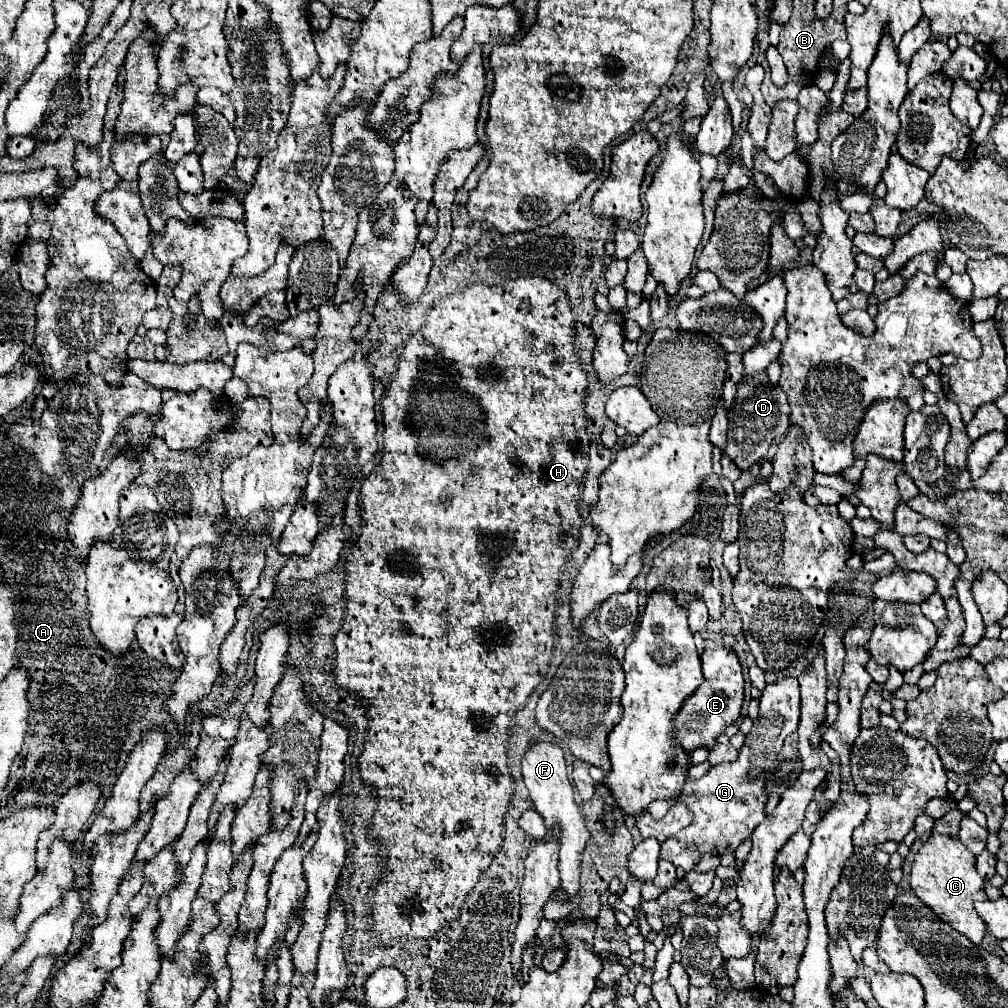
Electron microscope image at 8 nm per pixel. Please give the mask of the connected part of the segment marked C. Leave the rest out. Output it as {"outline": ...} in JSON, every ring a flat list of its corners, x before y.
{"outline":[[931,835,927,843,919,849,911,869,911,889,915,891,915,895,923,903,927,903,935,911,935,915,939,915,939,919,963,933,975,945,983,943,987,931,985,923,973,909,975,901,987,899,983,885,983,879,979,879,979,873,975,871,973,853,959,839,949,835]]}

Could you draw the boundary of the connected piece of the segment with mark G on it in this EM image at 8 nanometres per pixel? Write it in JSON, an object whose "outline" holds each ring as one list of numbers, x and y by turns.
{"outline":[[783,677,775,683,769,683,763,689,761,703,759,703,759,717,753,721,751,731,745,737,743,747,739,749,739,757,733,763,723,763,711,767,701,779,687,781,681,795,673,801,653,801,649,805,649,813,655,820,661,820,667,811,683,801,687,809,693,813,691,825,681,829,679,833,671,835,661,845,661,859,671,861,675,867,683,871,693,869,703,855,725,855,733,853,743,841,751,837,751,831,763,823,765,815,765,779,767,769,779,755,783,747,783,739,797,729,799,723,799,683,795,677]]}

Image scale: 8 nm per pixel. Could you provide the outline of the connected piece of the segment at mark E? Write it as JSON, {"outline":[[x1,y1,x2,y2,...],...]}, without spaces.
{"outline":[[705,639,705,649,701,655,703,663,703,683,697,687,693,695,689,695,683,701,683,707,679,713,675,713,675,733,673,739,687,751,691,753,697,747,715,747,717,737,725,731,727,725,735,723,741,717,741,707,743,707,743,687,745,679,741,673,741,663,739,657,733,649,727,649,721,639]]}

